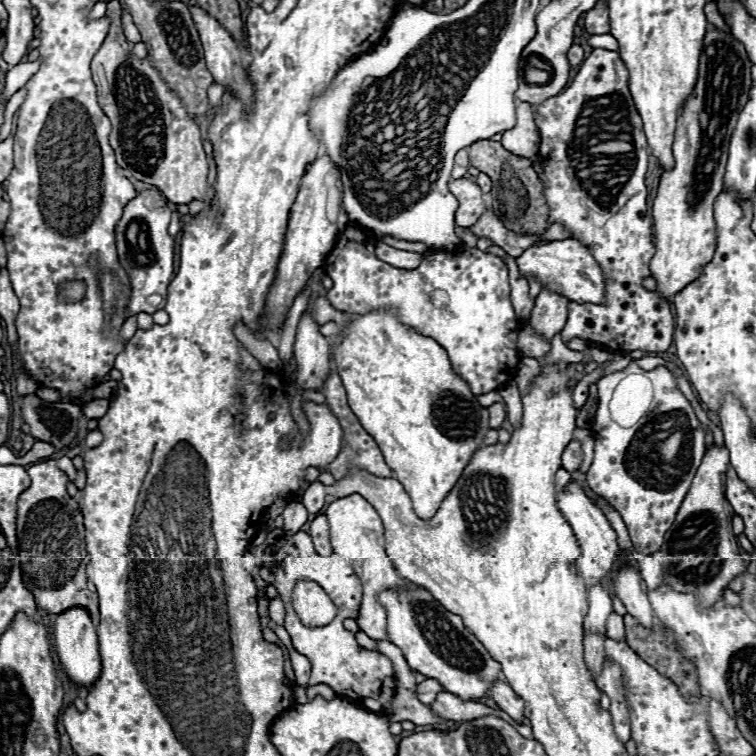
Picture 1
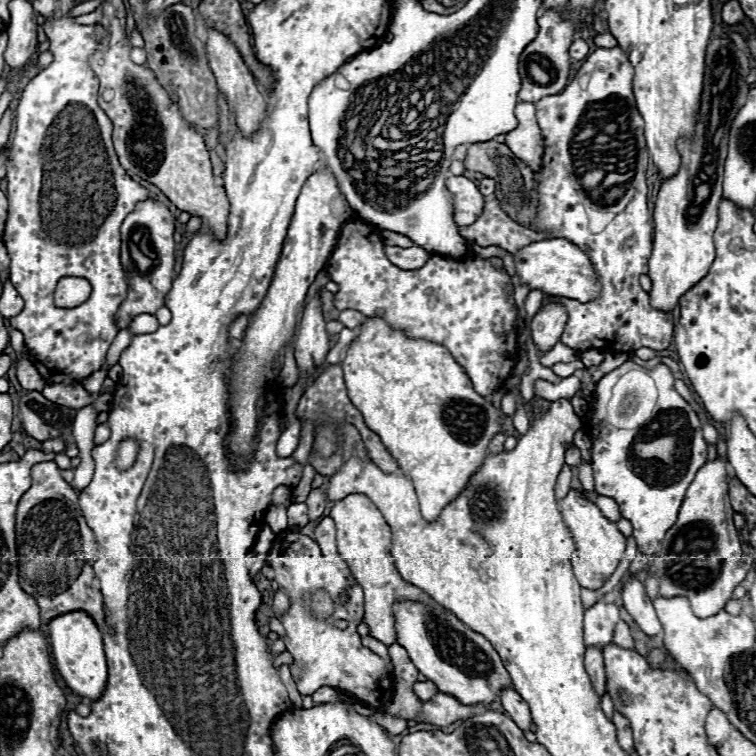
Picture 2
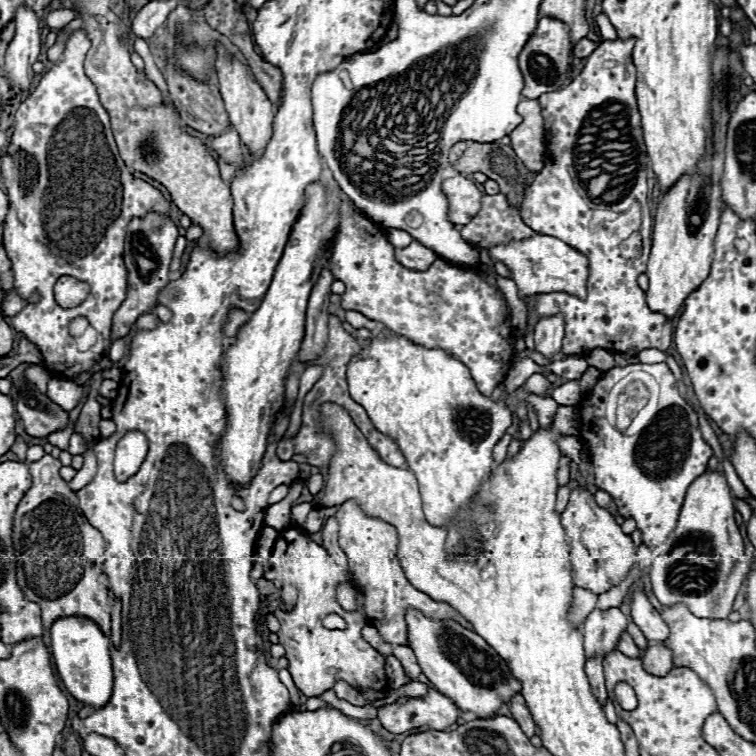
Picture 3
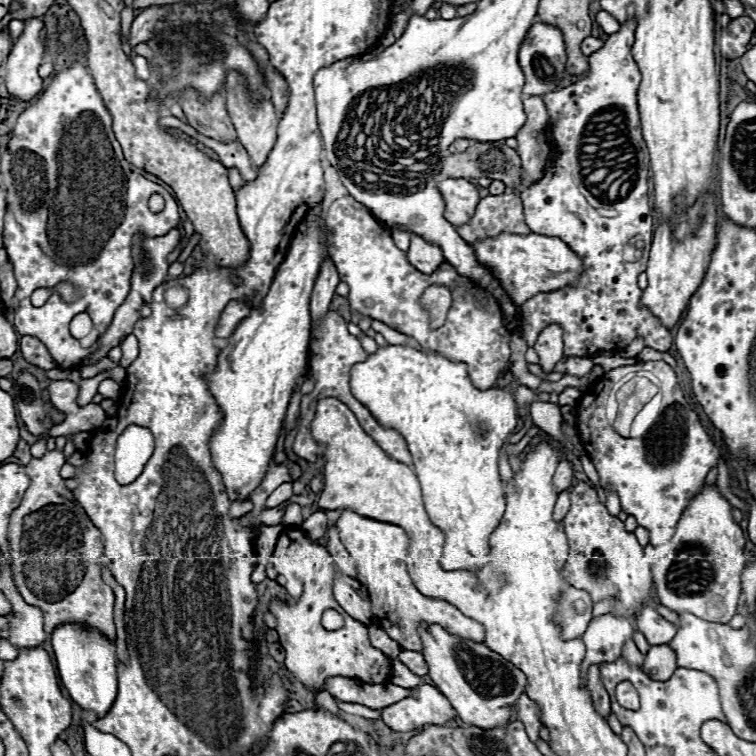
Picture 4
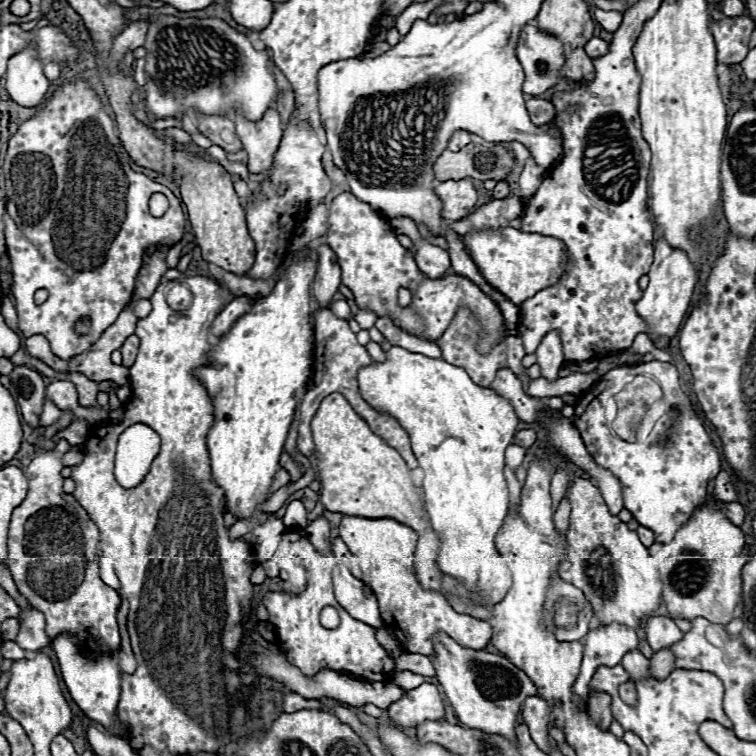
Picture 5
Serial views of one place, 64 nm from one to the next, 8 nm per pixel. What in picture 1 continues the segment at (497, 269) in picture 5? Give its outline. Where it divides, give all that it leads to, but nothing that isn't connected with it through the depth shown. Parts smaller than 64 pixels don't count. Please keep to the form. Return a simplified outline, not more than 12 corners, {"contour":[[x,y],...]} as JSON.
{"contour":[[580,240],[534,244],[522,276],[578,304],[606,302],[602,268]]}

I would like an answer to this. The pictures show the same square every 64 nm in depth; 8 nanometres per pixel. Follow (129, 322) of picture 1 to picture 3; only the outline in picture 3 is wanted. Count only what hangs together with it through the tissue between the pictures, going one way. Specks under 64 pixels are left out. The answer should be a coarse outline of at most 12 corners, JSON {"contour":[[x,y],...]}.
{"contour":[[128,336],[112,342],[108,358],[118,362],[126,354]]}

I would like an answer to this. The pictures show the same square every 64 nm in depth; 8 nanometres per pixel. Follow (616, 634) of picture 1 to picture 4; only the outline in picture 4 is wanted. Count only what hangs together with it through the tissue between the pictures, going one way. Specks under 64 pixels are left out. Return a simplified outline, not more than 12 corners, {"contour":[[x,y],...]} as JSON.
{"contour":[[626,642],[622,656],[636,666],[642,666],[644,654],[634,642]]}

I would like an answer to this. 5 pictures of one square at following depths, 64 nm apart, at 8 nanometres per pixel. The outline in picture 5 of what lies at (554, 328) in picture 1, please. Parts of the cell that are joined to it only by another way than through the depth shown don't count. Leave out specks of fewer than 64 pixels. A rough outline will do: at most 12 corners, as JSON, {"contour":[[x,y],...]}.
{"contour":[[556,330],[536,348],[542,378],[556,380],[564,364]]}

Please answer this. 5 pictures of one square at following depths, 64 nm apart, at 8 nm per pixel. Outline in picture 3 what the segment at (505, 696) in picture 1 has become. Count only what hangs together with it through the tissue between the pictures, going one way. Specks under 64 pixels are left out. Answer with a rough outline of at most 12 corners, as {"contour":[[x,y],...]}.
{"contour":[[514,694],[508,702],[512,718],[526,736],[536,734],[536,724],[526,708],[522,694]]}

